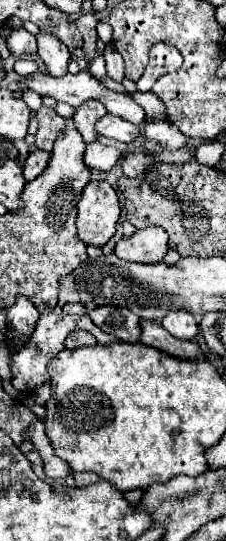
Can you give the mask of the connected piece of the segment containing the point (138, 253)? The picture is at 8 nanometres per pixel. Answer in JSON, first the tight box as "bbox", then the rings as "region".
{"bbox":[114,228,168,264],"region":[[[144,228],[136,230],[132,236],[124,236],[116,242],[114,254],[128,262],[140,262],[140,264],[158,264],[162,262],[166,250],[168,250],[168,234],[158,228]]]}

